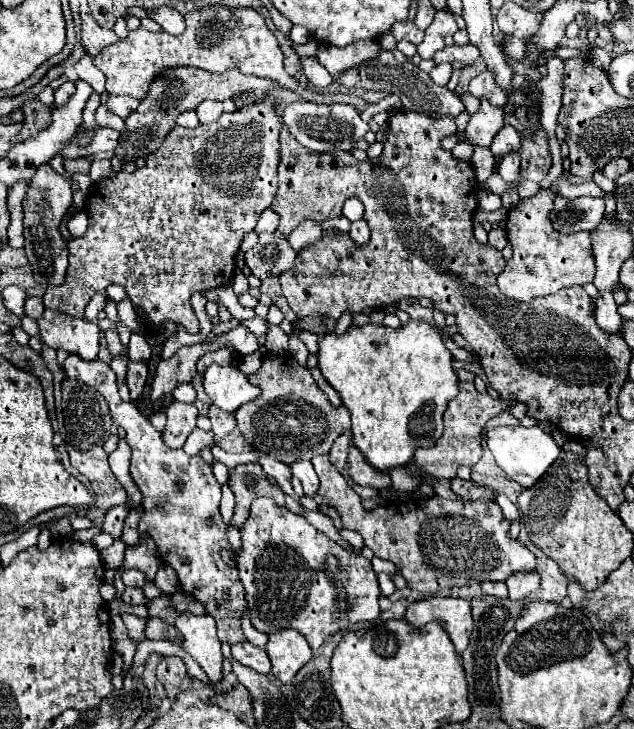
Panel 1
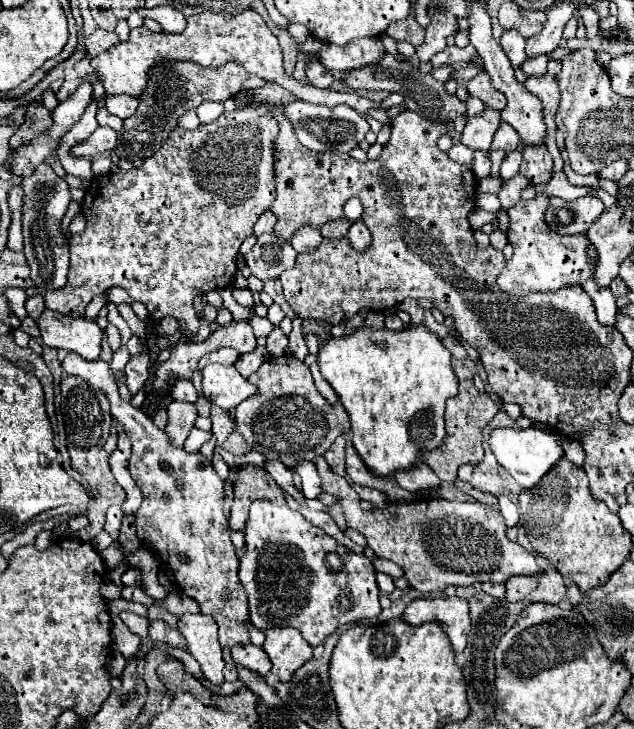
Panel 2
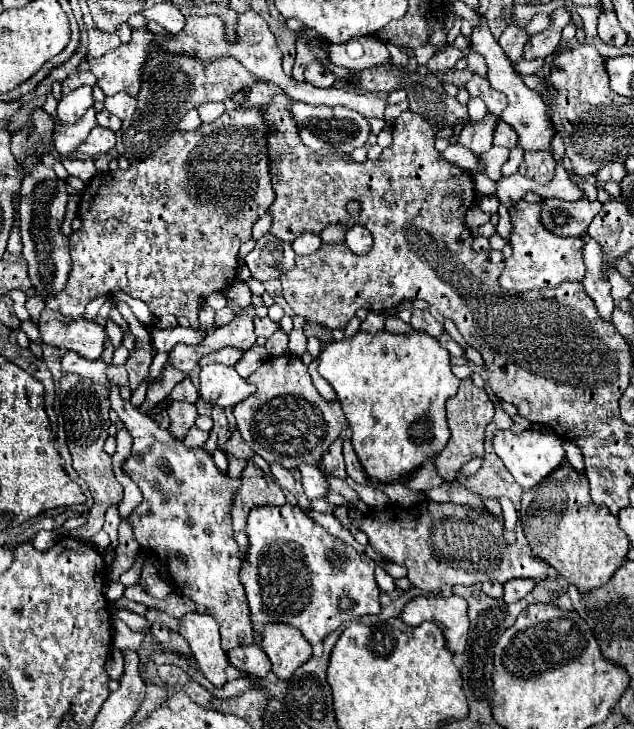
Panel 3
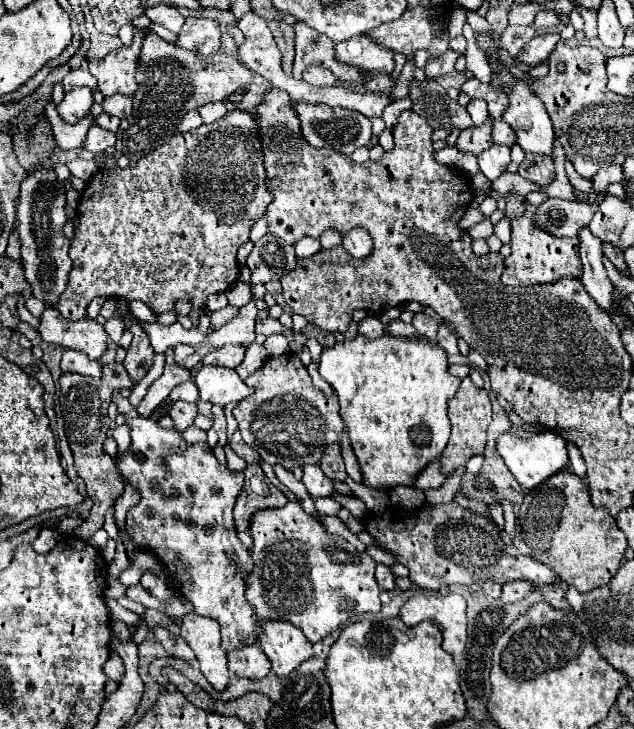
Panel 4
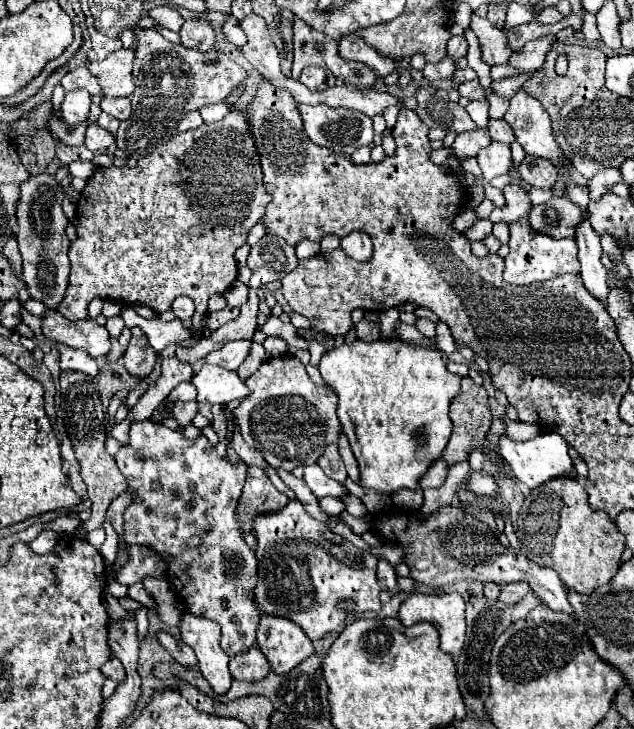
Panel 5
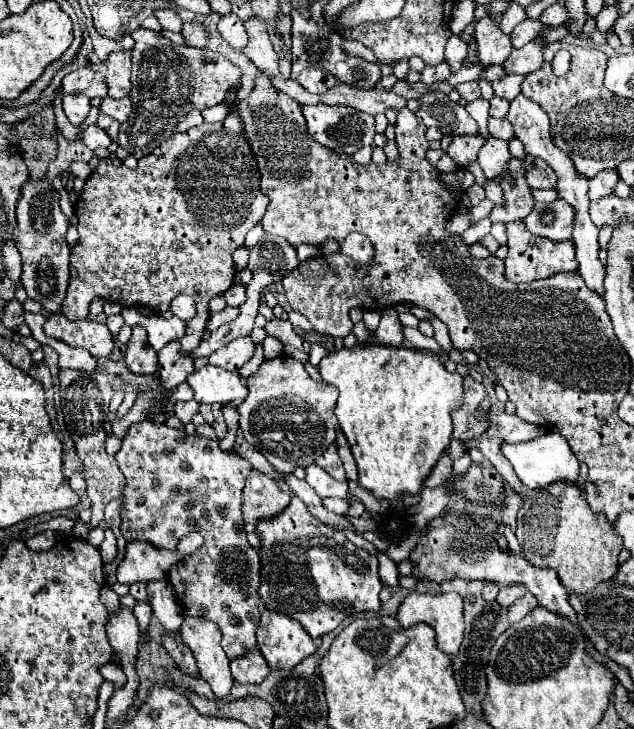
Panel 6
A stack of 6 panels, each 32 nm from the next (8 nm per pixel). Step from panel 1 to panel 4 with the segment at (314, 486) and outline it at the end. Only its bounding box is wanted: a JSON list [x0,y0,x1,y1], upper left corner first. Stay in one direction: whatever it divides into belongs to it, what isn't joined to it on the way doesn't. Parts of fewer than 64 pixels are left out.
[302,464,338,498]

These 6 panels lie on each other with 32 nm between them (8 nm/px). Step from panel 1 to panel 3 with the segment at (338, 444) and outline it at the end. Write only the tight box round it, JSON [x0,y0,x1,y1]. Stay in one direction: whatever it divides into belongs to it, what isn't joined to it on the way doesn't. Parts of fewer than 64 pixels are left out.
[322,440,346,478]

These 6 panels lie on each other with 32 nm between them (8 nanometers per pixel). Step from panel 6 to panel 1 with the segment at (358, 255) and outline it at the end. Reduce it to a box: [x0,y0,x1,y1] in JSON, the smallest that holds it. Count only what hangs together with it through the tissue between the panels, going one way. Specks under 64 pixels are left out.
[348,220,370,248]

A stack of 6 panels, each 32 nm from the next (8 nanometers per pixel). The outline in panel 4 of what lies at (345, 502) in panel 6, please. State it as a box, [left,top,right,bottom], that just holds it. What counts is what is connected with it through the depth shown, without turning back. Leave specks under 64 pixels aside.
[316,497,342,516]

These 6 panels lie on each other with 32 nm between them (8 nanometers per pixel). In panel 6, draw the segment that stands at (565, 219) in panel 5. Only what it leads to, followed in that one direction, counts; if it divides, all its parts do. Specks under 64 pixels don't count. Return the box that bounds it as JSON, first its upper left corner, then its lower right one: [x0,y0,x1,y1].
[524,200,572,242]

